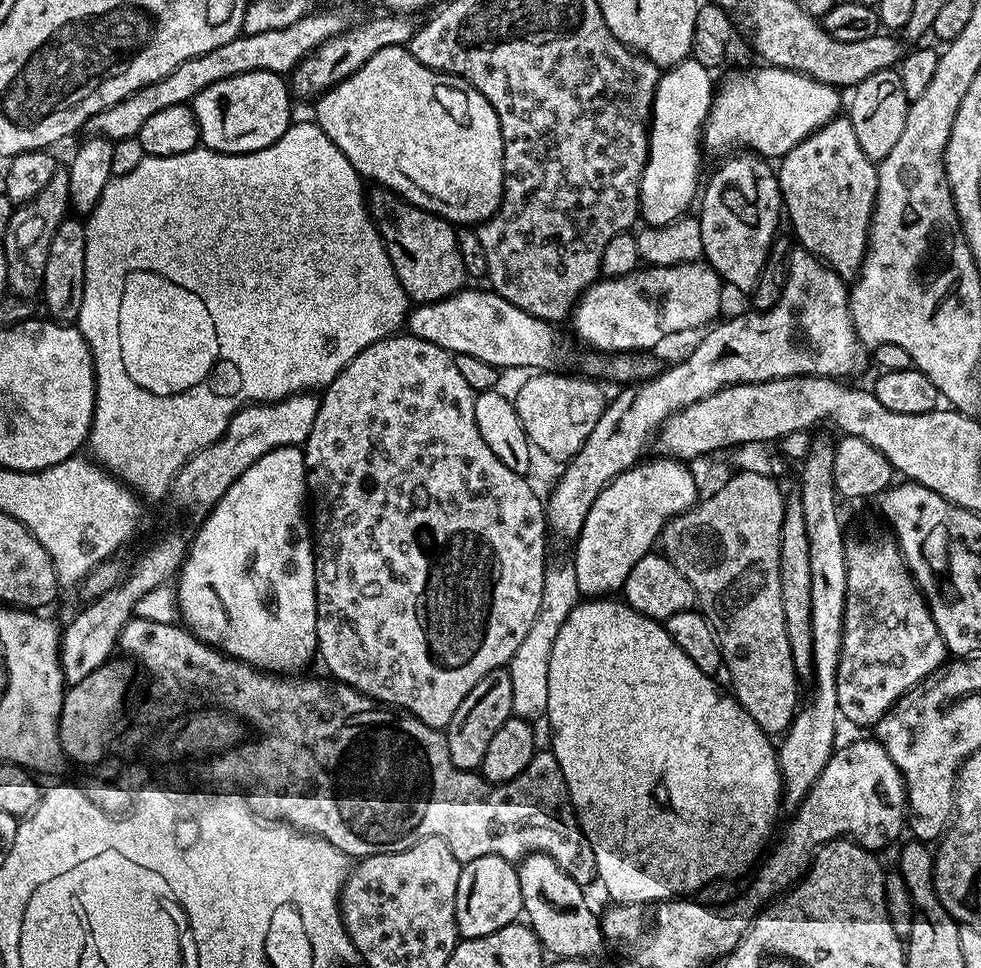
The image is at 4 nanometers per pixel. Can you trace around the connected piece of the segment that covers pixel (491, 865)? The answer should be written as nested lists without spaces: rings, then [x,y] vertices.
[[[486,854],[486,858],[474,858],[474,862],[463,865],[458,874],[458,898],[456,899],[456,925],[461,937],[465,940],[486,938],[486,934],[494,934],[494,930],[502,930],[502,926],[510,926],[521,919],[522,886],[518,882],[517,865],[506,858],[498,858],[494,854]]]

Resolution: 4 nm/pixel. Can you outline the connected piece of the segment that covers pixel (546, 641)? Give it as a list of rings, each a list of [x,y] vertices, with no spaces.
[[[551,561],[544,569],[542,586],[542,606],[538,606],[538,618],[534,618],[534,626],[522,638],[518,650],[514,650],[506,667],[510,674],[510,682],[514,685],[514,702],[512,715],[520,716],[529,722],[543,721],[548,715],[548,699],[550,698],[550,650],[554,650],[554,638],[558,638],[558,630],[562,630],[562,622],[570,618],[570,610],[574,610],[582,597],[578,590],[577,572],[571,561]]]

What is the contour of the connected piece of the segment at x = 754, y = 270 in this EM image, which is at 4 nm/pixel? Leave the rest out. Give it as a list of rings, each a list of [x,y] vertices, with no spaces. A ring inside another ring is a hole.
[[[747,150],[733,154],[723,161],[724,164],[712,177],[707,177],[698,200],[698,219],[702,226],[703,259],[709,268],[720,275],[721,281],[744,294],[751,293],[760,281],[768,253],[772,250],[772,241],[777,239],[776,227],[782,224],[782,197],[780,195],[780,177],[777,169],[772,168],[767,159]]]

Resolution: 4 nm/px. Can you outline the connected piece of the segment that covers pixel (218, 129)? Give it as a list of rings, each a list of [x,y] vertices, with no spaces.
[[[247,72],[234,78],[222,78],[222,82],[214,82],[214,86],[206,86],[202,94],[192,99],[191,109],[198,118],[200,144],[212,152],[225,152],[231,156],[257,152],[282,138],[288,125],[293,123],[292,100],[289,85],[285,77],[278,72]]]

